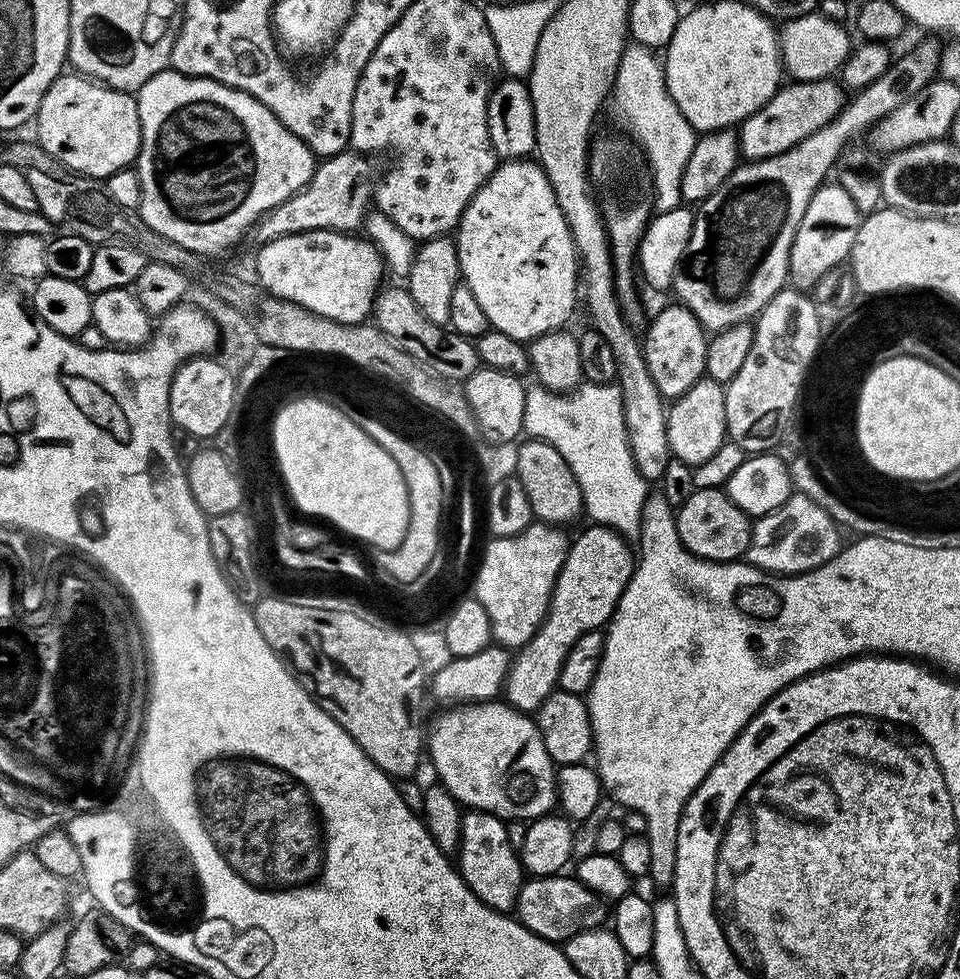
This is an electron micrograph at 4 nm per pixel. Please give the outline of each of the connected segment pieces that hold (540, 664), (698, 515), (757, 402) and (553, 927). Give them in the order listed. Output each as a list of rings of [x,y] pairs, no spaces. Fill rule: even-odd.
[[[588,526],[588,529],[580,537],[573,539],[568,546],[568,553],[562,562],[562,570],[556,579],[556,585],[552,591],[552,597],[548,603],[548,612],[540,628],[525,644],[511,657],[507,669],[507,675],[503,680],[502,696],[513,708],[525,714],[535,713],[542,706],[542,702],[551,692],[557,691],[559,672],[571,648],[588,631],[603,629],[612,615],[616,612],[618,602],[626,590],[626,586],[632,577],[634,556],[628,553],[620,533],[613,528],[603,526]]]
[[[723,487],[695,489],[680,507],[675,509],[676,529],[682,546],[699,560],[713,560],[719,564],[736,562],[747,553],[752,537],[753,521],[734,502],[730,502]]]
[[[785,286],[755,317],[750,354],[746,354],[742,370],[734,374],[724,389],[727,439],[736,443],[745,454],[775,449],[780,435],[792,420],[796,399],[800,392],[802,396],[802,385],[808,375],[816,334],[822,330],[816,306],[817,301],[807,291]]]
[[[568,874],[525,879],[514,912],[525,928],[543,940],[553,942],[569,940],[588,928],[599,928],[610,916],[609,905],[601,900],[600,895]]]

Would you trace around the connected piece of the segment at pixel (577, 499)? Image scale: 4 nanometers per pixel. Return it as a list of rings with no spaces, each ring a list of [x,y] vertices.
[[[525,439],[519,445],[518,462],[515,477],[522,482],[522,490],[526,490],[526,498],[530,498],[532,515],[541,524],[553,526],[569,526],[584,512],[582,490],[578,486],[578,478],[570,474],[570,466],[566,466],[566,458],[541,440]]]

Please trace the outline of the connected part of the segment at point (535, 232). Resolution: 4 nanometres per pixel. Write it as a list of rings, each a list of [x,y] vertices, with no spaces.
[[[525,158],[523,160],[509,160],[497,166],[492,172],[492,177],[476,191],[474,198],[466,206],[464,213],[460,215],[459,225],[454,232],[454,239],[463,283],[473,292],[474,298],[477,299],[478,304],[482,308],[482,313],[486,316],[489,325],[493,329],[500,331],[502,334],[509,335],[512,339],[530,342],[542,334],[555,332],[567,325],[564,323],[571,318],[576,304],[578,308],[578,257],[576,247],[572,241],[572,235],[570,234],[570,226],[558,206],[554,190],[550,186],[546,174],[540,169],[539,163]]]

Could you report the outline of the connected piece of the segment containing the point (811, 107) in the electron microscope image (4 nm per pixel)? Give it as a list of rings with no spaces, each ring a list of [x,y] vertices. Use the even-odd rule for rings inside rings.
[[[835,79],[788,82],[754,114],[738,125],[740,155],[745,161],[769,159],[790,150],[796,143],[826,126],[846,103],[846,92]]]

